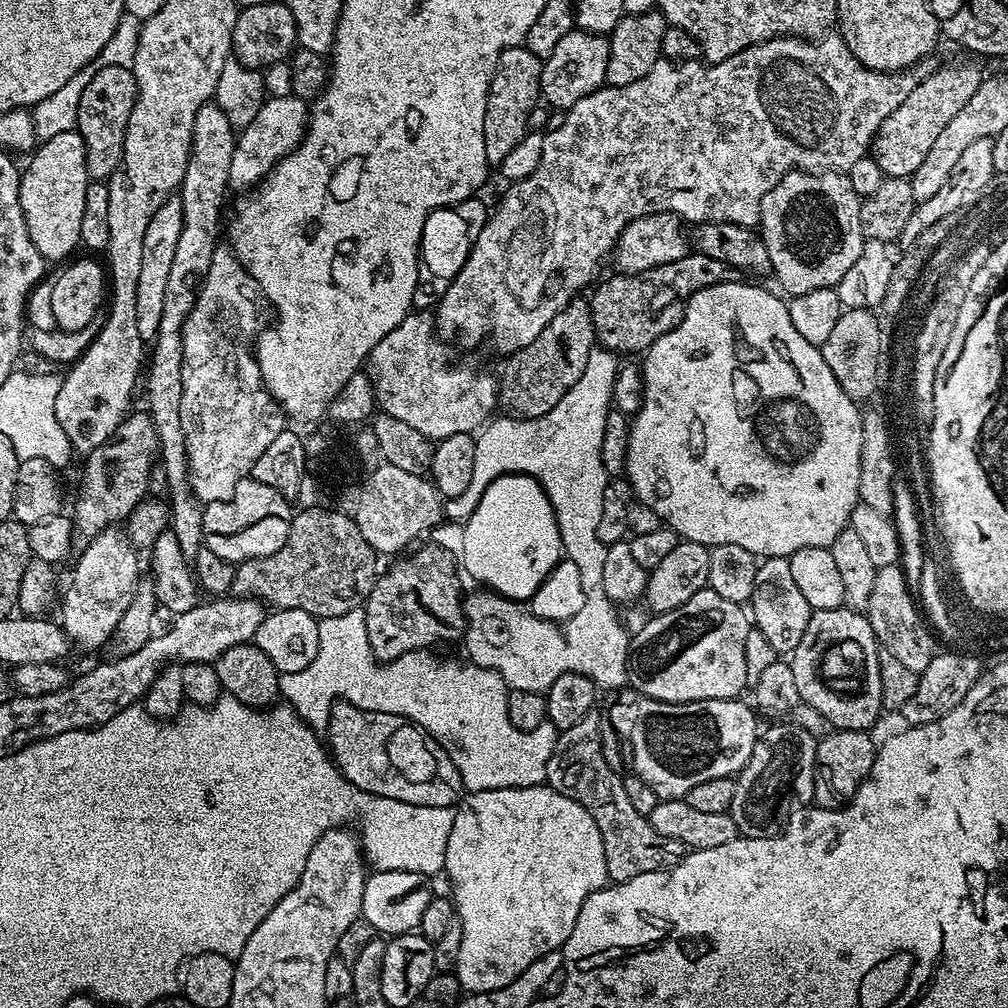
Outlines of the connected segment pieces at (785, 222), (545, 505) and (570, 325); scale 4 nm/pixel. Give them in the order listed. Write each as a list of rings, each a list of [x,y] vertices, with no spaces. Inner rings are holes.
[[[797,170],[788,172],[762,198],[758,231],[770,250],[771,275],[788,291],[789,297],[810,294],[810,290],[835,288],[837,282],[858,262],[866,239],[860,225],[862,197],[850,186],[847,175],[827,170]]]
[[[506,475],[496,479],[487,487],[482,501],[474,514],[464,522],[461,536],[463,546],[460,549],[465,570],[476,580],[484,583],[501,596],[512,600],[526,600],[543,585],[552,573],[553,566],[563,551],[558,535],[557,518],[550,506],[549,499],[538,482],[525,475]]]
[[[580,298],[569,299],[572,301],[565,312],[564,309],[557,311],[553,320],[542,330],[542,334],[534,338],[534,342],[522,346],[505,359],[508,361],[505,362],[504,369],[498,372],[498,404],[501,409],[505,408],[508,411],[505,413],[509,417],[517,420],[537,420],[539,416],[554,410],[554,406],[562,402],[562,398],[571,390],[574,382],[582,378],[582,370],[586,370],[586,362],[593,348],[597,347],[597,342],[596,331],[592,329],[592,309],[589,301],[576,299]]]

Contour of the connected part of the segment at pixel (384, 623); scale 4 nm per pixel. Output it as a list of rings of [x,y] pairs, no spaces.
[[[420,548],[413,556],[405,555],[400,558],[405,560],[398,561],[389,572],[384,570],[377,575],[373,589],[362,605],[366,618],[366,634],[377,660],[396,660],[407,652],[431,649],[431,644],[436,644],[439,640],[459,641],[463,637],[466,621],[462,595],[460,596],[460,580],[456,577],[456,568],[452,565],[451,558],[447,556],[449,553],[441,548]]]

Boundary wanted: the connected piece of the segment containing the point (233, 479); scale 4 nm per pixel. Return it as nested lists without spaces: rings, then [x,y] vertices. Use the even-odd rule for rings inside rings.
[[[214,256],[198,285],[196,301],[186,318],[182,334],[182,434],[186,440],[188,477],[192,483],[192,491],[204,504],[213,504],[219,500],[230,498],[230,494],[234,494],[238,482],[245,479],[251,473],[254,462],[258,462],[258,458],[262,458],[266,446],[270,446],[270,442],[274,442],[274,438],[278,438],[278,434],[285,431],[286,428],[284,410],[265,388],[264,375],[260,373],[260,366],[256,362],[254,351],[254,337],[260,332],[260,329],[256,326],[256,312],[252,312],[252,296],[262,296],[262,292],[252,275],[242,265],[238,268],[236,265],[238,264],[232,264],[232,260],[228,260],[228,256]]]

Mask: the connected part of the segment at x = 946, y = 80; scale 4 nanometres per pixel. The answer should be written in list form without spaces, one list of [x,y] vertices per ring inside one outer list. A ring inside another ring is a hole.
[[[956,64],[953,68],[937,67],[935,72],[929,74],[910,94],[902,101],[902,106],[878,126],[875,138],[872,139],[870,149],[871,159],[876,161],[881,173],[885,177],[903,176],[911,178],[914,170],[918,170],[919,164],[926,158],[930,146],[938,134],[942,134],[949,122],[958,115],[962,106],[970,102],[974,90],[978,90],[982,79],[982,73],[968,64]]]

